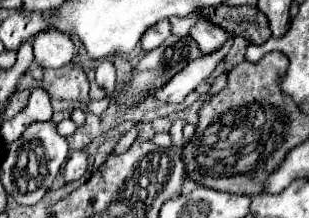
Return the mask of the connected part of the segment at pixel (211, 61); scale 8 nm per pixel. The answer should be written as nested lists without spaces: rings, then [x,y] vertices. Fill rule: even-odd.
[[[229,34],[227,44],[223,44],[223,48],[217,48],[211,54],[201,54],[199,60],[193,60],[187,68],[183,68],[183,72],[173,76],[163,88],[159,88],[155,92],[155,98],[161,102],[169,102],[169,104],[183,102],[187,98],[187,94],[191,94],[201,82],[205,82],[211,76],[215,66],[227,56],[229,48],[233,46],[233,40],[235,40],[235,36]]]

